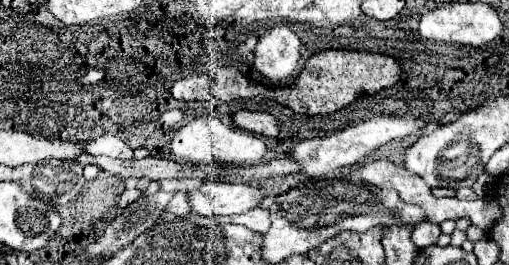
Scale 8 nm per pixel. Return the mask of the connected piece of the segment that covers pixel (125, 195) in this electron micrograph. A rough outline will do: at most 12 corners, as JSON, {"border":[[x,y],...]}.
{"border":[[128,186],[120,196],[120,208],[138,200],[140,192],[136,186]]}

